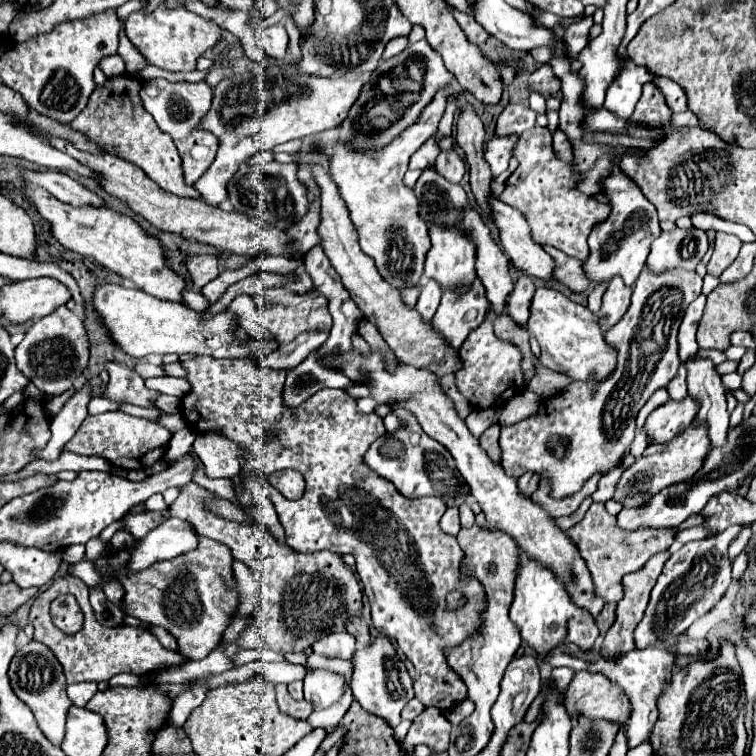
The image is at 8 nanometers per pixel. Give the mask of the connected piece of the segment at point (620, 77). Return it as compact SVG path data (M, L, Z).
M631 61L625 69L621 69L621 73L617 73L617 81L609 85L605 107L617 117L631 117L635 103L641 97L641 89L649 81L653 81L653 75Z

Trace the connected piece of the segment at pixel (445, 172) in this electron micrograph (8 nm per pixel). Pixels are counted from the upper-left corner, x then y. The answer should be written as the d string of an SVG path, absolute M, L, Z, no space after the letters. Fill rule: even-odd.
M451 149L451 151L441 151L441 153L439 153L433 169L435 169L439 175L443 175L447 181L459 183L461 177L463 177L463 173L465 173L465 163L463 163L463 159L457 155L457 151Z

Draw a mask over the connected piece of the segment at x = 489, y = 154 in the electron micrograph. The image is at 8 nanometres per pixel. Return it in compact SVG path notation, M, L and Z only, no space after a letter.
M493 133L487 141L485 147L485 161L489 163L493 177L497 177L499 173L503 173L509 167L509 159L513 157L513 149L519 141L519 135L507 135L507 137L499 137L497 133Z

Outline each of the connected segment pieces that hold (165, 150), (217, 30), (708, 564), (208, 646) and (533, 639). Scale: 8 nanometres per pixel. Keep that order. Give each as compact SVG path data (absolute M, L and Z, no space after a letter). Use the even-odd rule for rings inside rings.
M123 75L123 77L107 79L105 85L107 87L97 87L93 91L89 105L73 119L71 127L75 131L85 133L93 141L99 141L101 145L115 149L119 157L139 165L161 189L179 197L201 199L201 193L197 193L197 189L185 185L181 157L177 153L173 139L165 135L161 129L157 129L157 123L153 121L153 117L143 109L141 99L137 97L137 79Z
M145 1L143 7L133 11L125 21L127 37L133 47L145 57L147 65L155 65L167 71L195 71L197 57L219 43L223 29L217 23L187 9L167 9L165 3L159 3L157 9L147 13L147 5L149 1Z
M733 525L711 539L691 541L669 557L651 591L651 601L647 605L645 617L635 629L637 649L665 641L669 635L677 637L677 633L683 633L693 621L697 621L719 603L731 583L731 561L727 557L727 547L737 537L739 529L741 527Z
M201 537L199 547L191 553L169 561L157 561L138 573L126 573L131 549L120 550L107 559L121 575L125 589L125 597L121 599L123 613L167 629L179 641L179 651L185 659L193 661L207 657L221 643L239 605L239 591L231 569L233 555L229 553L229 547Z
M519 551L519 569L517 569L517 579L515 579L515 599L511 607L511 621L521 629L521 639L525 639L531 647L535 649L537 655L547 655L553 647L573 641L581 649L589 651L593 649L593 643L599 635L599 629L595 625L595 619L591 613L585 613L585 609L577 609L573 601L569 601L569 593L565 593L565 585L549 573L549 569L537 565L531 557L525 557L525 553ZM577 617L577 633L575 639L567 637L567 619Z

